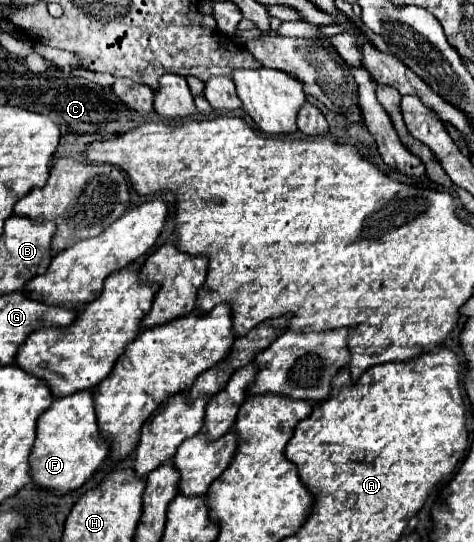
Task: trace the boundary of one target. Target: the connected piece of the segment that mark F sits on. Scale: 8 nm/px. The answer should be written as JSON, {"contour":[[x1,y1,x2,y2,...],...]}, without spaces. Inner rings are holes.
{"contour":[[82,390,66,398,56,398,40,416,36,426,36,442,30,454,30,476,38,488,64,496,66,492,80,488,102,464,106,454,108,442,98,432,92,392]]}

